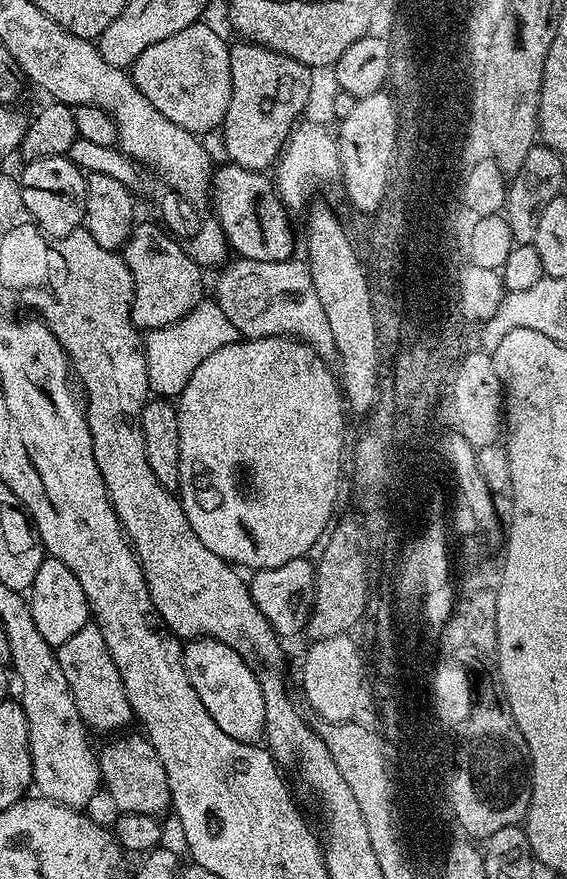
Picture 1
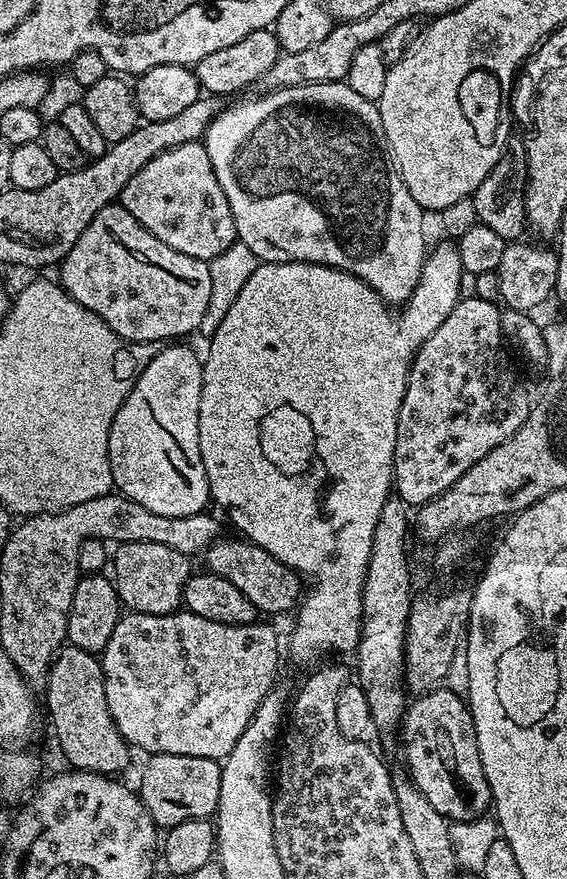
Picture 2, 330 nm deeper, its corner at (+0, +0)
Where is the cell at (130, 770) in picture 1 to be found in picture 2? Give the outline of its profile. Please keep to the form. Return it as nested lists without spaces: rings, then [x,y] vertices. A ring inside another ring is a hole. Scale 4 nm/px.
[[[65,646],[56,653],[48,672],[48,716],[60,743],[60,752],[73,769],[120,774],[128,764],[130,745],[118,730],[106,702],[104,665],[93,653]]]

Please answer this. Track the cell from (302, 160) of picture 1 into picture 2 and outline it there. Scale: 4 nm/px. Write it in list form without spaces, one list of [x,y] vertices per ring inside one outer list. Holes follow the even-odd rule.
[[[339,80],[329,84],[303,84],[279,88],[277,92],[264,92],[259,95],[253,100],[244,100],[233,108],[225,107],[221,110],[208,127],[208,131],[204,133],[202,141],[204,149],[210,154],[210,162],[214,166],[218,186],[222,186],[230,202],[230,214],[234,214],[237,241],[250,246],[250,250],[254,250],[257,261],[266,264],[310,262],[337,268],[354,274],[362,282],[369,284],[388,305],[407,304],[416,287],[420,285],[420,275],[424,272],[426,247],[422,240],[421,223],[425,209],[420,208],[418,202],[414,202],[414,198],[410,198],[410,190],[406,190],[406,182],[402,182],[400,172],[392,162],[388,143],[384,141],[379,107],[373,101],[362,98],[362,94],[350,90],[346,82]]]

